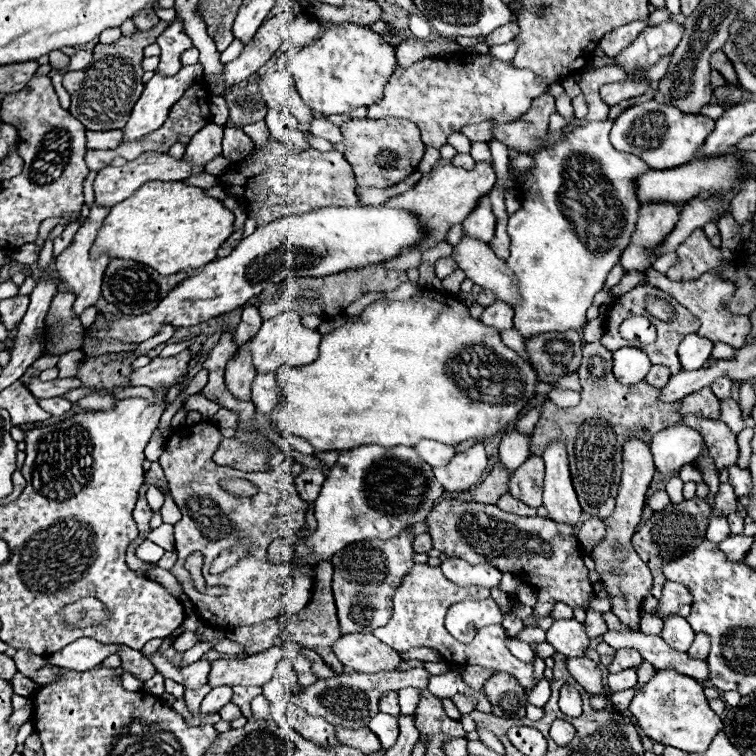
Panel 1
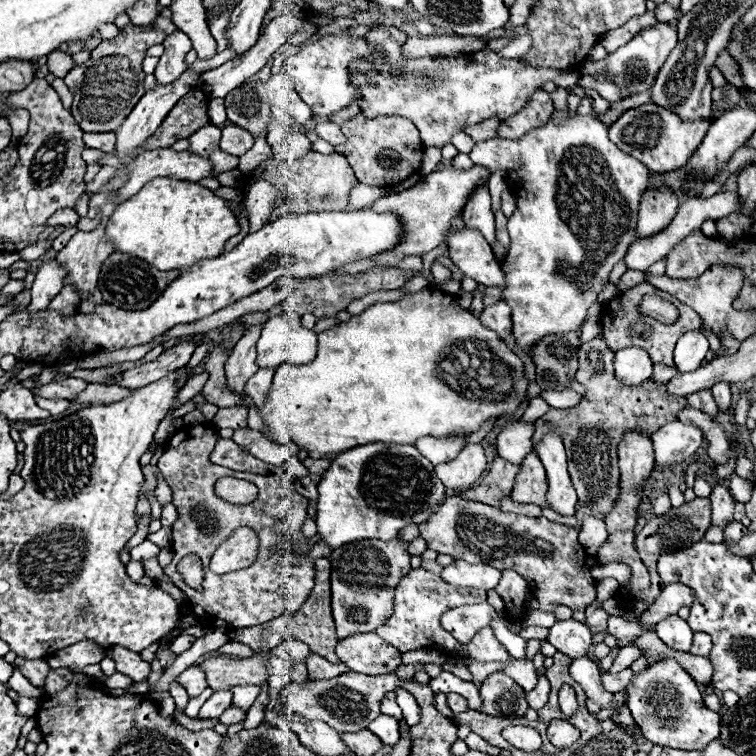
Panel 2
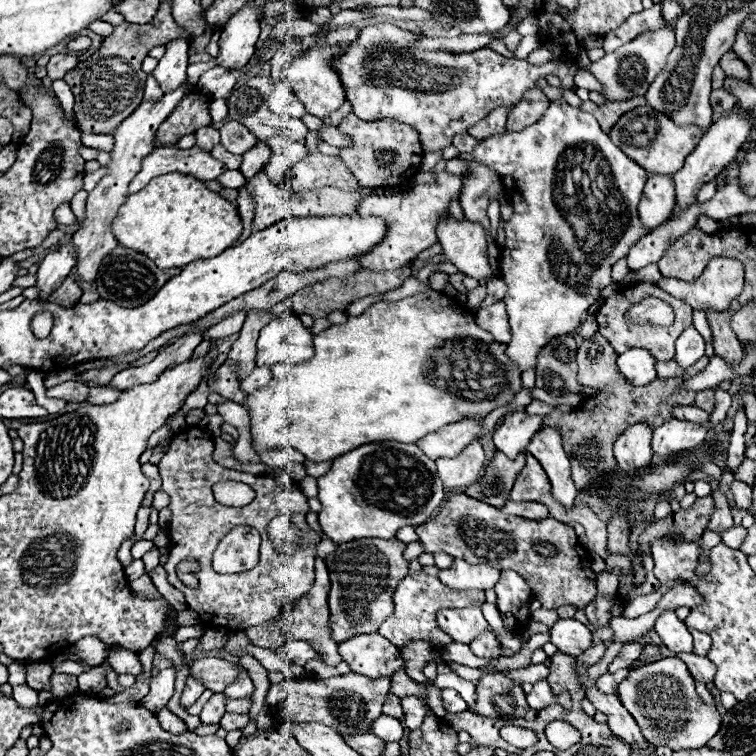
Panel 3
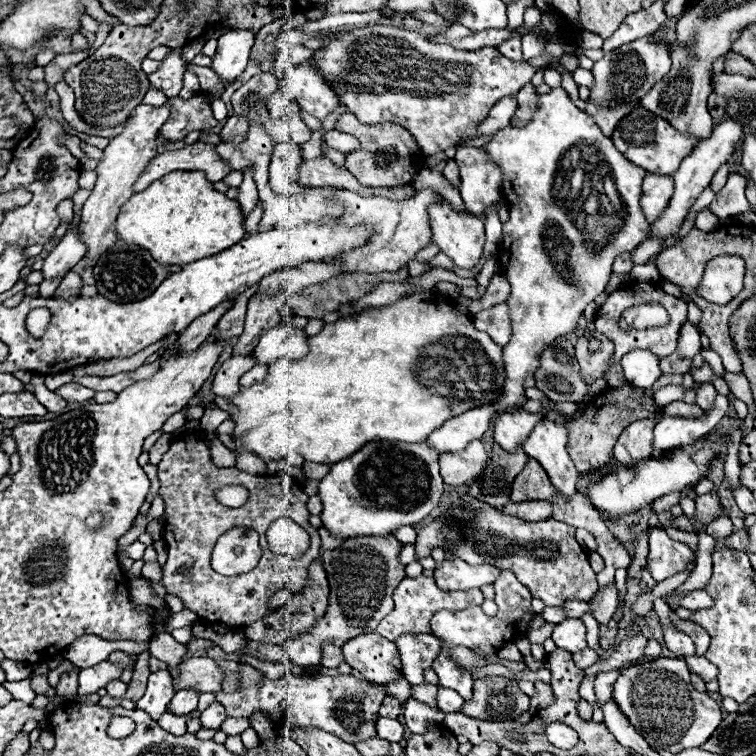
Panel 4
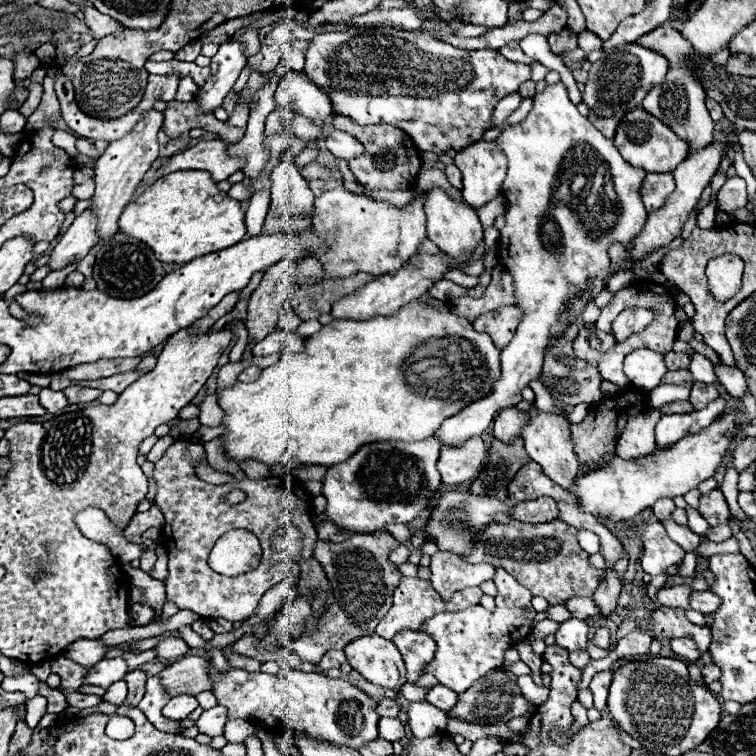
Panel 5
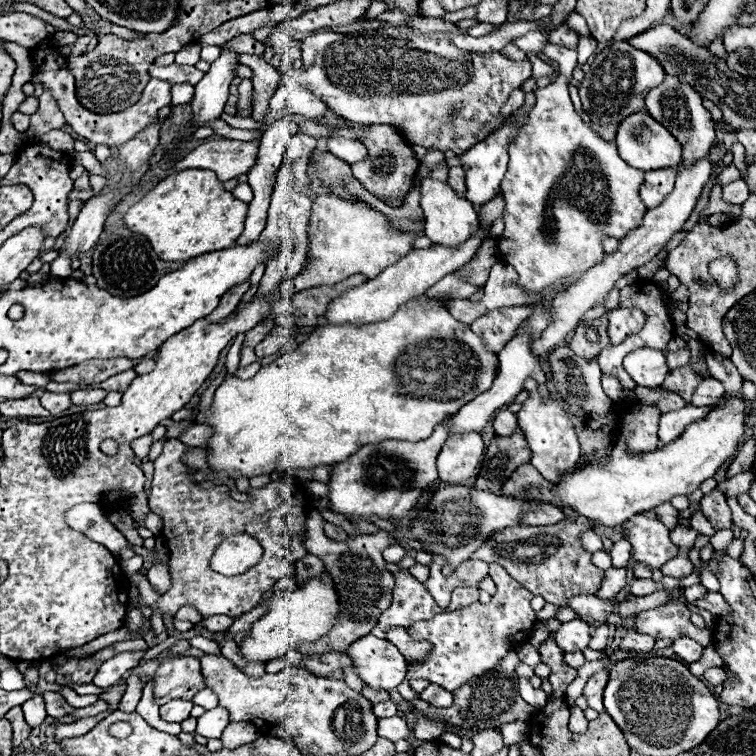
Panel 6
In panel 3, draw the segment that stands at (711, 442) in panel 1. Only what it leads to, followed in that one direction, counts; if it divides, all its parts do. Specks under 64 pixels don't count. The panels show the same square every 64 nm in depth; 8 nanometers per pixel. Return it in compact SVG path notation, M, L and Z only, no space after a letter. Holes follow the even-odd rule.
M674 406L672 416L680 420L690 420L690 422L702 422L702 424L708 422L708 412L700 410L698 406Z

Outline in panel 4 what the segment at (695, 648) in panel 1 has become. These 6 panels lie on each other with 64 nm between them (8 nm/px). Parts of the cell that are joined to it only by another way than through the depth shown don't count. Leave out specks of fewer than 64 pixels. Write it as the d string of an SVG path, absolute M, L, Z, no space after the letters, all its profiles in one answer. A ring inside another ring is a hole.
M672 610L672 614L670 614L670 620L672 620L672 624L676 626L676 630L688 634L688 636L694 640L694 644L696 644L696 654L698 654L698 656L704 656L706 650L708 650L708 646L710 646L710 636L708 636L708 632L706 632L702 626L690 622L690 620L678 618L678 614L676 614L674 610Z

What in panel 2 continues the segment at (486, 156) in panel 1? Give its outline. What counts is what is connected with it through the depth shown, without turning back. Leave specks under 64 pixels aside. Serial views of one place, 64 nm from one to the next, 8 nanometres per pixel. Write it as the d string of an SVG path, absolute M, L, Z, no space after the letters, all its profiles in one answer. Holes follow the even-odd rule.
M554 110L540 128L528 130L520 140L490 138L490 142L476 142L470 158L488 170L504 170L508 180L512 180L510 184L520 184L516 212L506 224L510 248L502 262L506 274L502 298L512 308L512 334L518 348L532 356L532 348L546 334L578 332L584 324L586 310L608 284L610 270L616 262L624 260L630 244L636 240L638 204L650 172L642 162L624 154L608 140L608 128L598 118L572 110Z

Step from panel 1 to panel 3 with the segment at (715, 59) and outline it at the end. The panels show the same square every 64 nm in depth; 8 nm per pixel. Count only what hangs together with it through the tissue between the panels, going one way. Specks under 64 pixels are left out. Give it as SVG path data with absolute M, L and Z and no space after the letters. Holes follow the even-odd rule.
M726 52L720 60L720 66L722 70L728 74L728 76L736 76L736 78L750 78L750 70L748 66L734 54L734 52Z

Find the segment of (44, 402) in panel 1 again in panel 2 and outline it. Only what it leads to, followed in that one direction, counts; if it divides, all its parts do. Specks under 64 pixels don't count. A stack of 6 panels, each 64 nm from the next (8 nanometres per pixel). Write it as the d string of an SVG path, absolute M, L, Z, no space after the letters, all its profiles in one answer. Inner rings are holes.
M36 394L36 402L38 402L40 408L48 410L52 416L62 414L62 412L70 406L68 400L62 400L62 398L42 398L42 396L38 396L38 394Z

